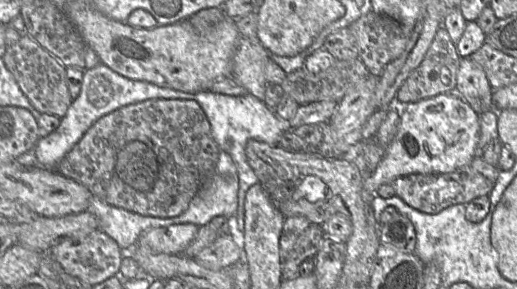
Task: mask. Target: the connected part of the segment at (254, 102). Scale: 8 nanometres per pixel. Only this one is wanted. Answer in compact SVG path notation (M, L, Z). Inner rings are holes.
M201 91L194 94L194 100L198 102L207 116L211 125L212 135L219 148L232 158L238 173L238 207L235 214L237 226L241 233L244 232L244 202L248 189L259 180L250 167L245 146L248 140L255 139L271 146L278 146L280 135L289 129L289 121L281 120L273 110L269 109L263 101L248 93L243 96L230 96L210 91Z

